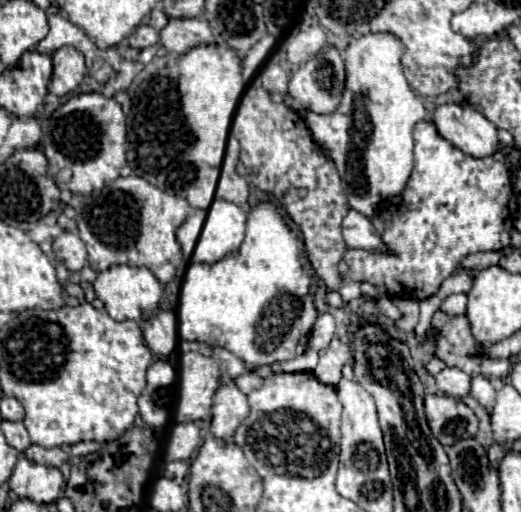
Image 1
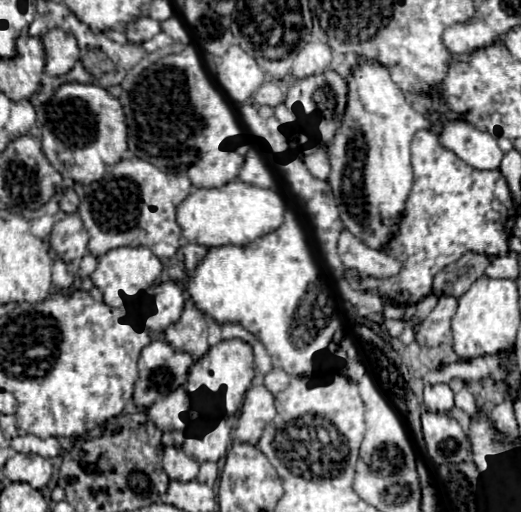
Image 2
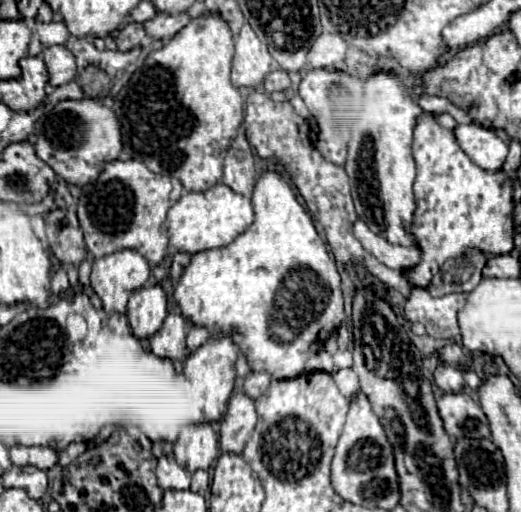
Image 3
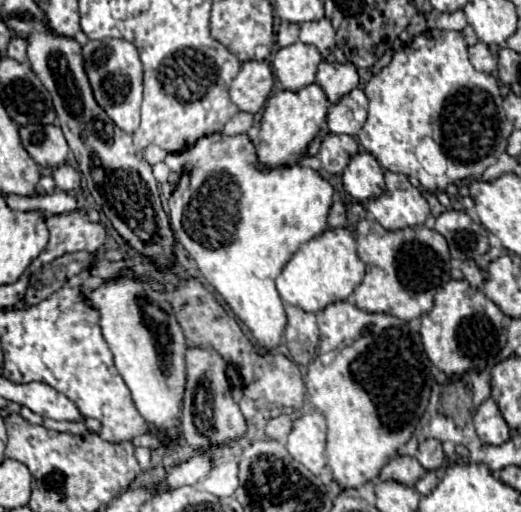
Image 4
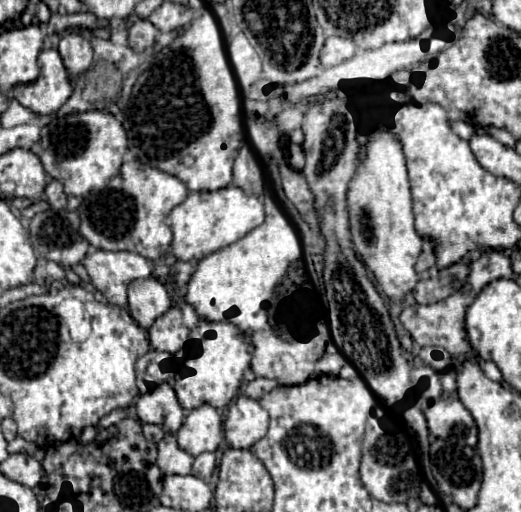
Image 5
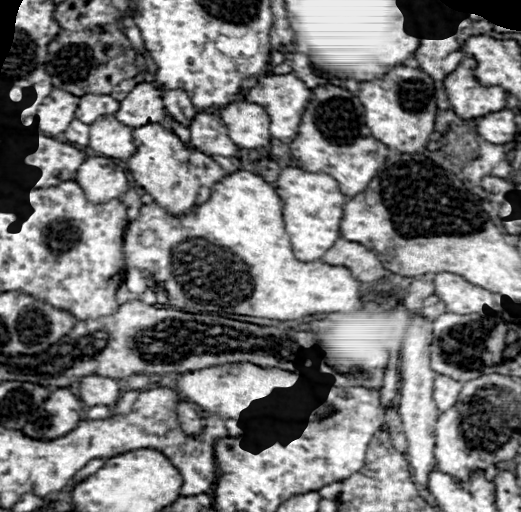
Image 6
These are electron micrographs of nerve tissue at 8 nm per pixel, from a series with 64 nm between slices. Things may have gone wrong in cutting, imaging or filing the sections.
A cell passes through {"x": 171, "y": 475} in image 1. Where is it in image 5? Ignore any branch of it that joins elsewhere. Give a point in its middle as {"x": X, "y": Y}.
{"x": 204, "y": 465}

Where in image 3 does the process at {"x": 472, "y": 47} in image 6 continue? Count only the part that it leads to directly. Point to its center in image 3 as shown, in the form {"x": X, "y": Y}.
{"x": 0, "y": 45}

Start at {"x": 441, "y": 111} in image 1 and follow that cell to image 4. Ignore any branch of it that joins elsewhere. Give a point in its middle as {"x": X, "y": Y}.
{"x": 47, "y": 402}

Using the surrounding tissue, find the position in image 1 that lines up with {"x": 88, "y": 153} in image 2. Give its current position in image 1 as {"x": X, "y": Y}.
{"x": 86, "y": 167}

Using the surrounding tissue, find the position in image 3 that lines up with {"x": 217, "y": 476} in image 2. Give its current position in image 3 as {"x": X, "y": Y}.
{"x": 208, "y": 486}

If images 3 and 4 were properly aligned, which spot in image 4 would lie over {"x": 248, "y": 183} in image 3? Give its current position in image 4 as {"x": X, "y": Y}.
{"x": 288, "y": 316}

